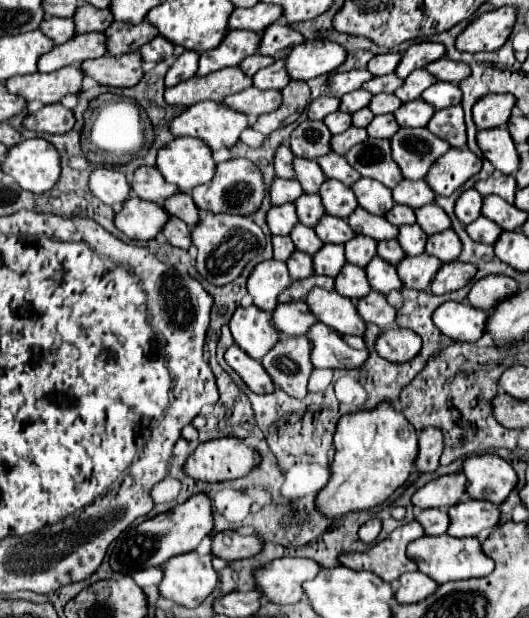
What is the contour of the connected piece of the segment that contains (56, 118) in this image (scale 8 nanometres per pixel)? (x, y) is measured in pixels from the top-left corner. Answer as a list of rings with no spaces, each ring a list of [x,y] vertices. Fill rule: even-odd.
[[[48,104],[36,114],[28,114],[24,120],[24,128],[46,134],[66,134],[72,130],[74,122],[76,118],[72,110],[64,108],[62,104]]]

